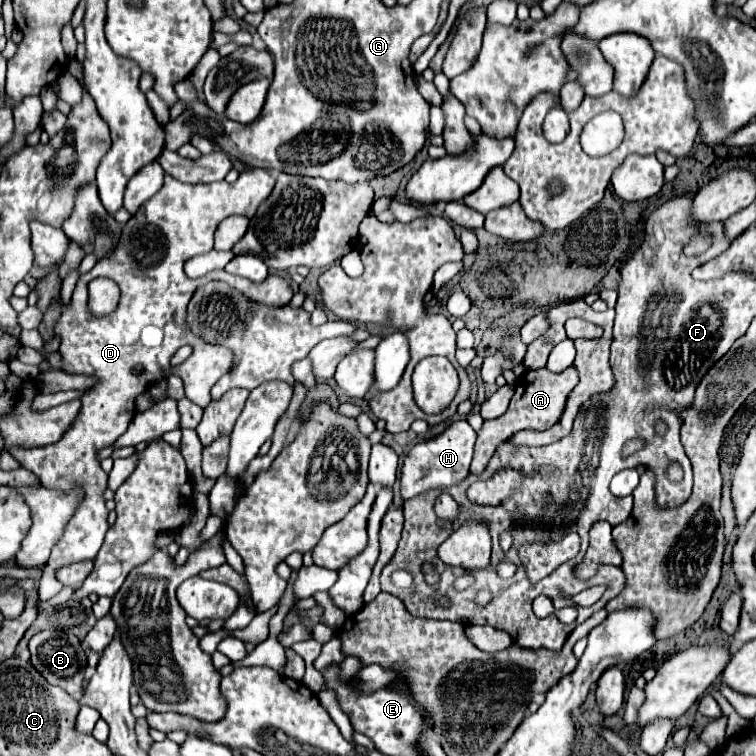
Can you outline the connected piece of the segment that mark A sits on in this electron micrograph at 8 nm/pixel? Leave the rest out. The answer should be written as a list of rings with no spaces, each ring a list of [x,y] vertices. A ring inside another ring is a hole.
[[[575,366],[565,368],[563,372],[551,372],[547,368],[539,368],[539,370],[527,370],[523,378],[519,378],[521,382],[515,384],[515,394],[511,398],[511,404],[507,408],[507,412],[495,420],[487,420],[481,428],[481,434],[477,434],[477,444],[475,444],[475,456],[471,462],[471,472],[481,472],[489,458],[493,456],[495,448],[499,442],[511,438],[515,432],[525,430],[525,428],[533,428],[533,430],[547,430],[551,426],[555,426],[565,410],[567,398],[571,394],[571,390],[577,386],[579,376]]]

